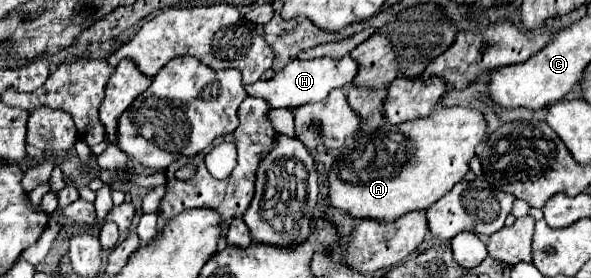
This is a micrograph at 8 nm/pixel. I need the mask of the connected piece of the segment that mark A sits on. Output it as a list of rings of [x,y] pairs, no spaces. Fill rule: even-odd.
[[[453,106],[435,108],[427,118],[419,118],[403,124],[381,124],[373,132],[361,132],[355,136],[335,158],[329,172],[329,198],[331,206],[349,212],[355,218],[373,220],[397,220],[413,210],[427,210],[439,198],[443,198],[463,176],[469,172],[469,162],[475,156],[475,148],[487,136],[485,116],[477,108]]]

